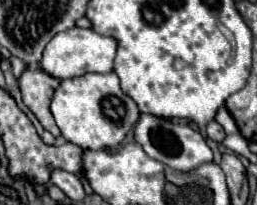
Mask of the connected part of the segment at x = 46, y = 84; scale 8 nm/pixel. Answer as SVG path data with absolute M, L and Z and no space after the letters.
M25 69L19 77L17 77L17 85L23 97L23 103L29 107L29 111L39 119L39 123L53 135L53 137L61 137L61 131L57 131L55 119L49 111L49 99L55 91L55 87L59 85L59 79L51 77L49 73L45 73L43 69Z

